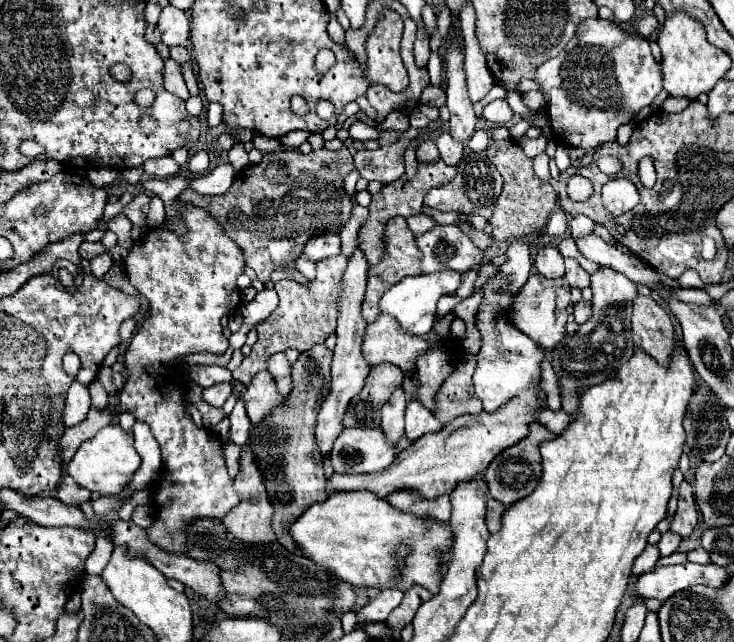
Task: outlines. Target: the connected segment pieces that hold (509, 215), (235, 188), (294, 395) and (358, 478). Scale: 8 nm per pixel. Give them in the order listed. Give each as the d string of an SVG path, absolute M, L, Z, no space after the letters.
M496 140L486 148L488 160L498 168L498 172L504 178L502 194L494 206L494 214L488 220L494 228L494 240L514 240L520 236L528 236L534 232L540 232L550 214L556 208L556 192L550 184L544 184L532 170L532 158L524 154L524 150L514 140Z
M326 148L312 154L280 150L264 154L260 164L250 164L236 174L230 190L222 196L202 196L184 190L180 200L210 212L222 228L244 250L246 266L256 272L260 282L268 282L276 264L290 266L310 238L320 234L340 234L352 216L354 198L344 190L344 178L354 170L348 148L330 152Z
M324 344L302 352L296 364L292 366L290 394L272 412L268 412L260 424L252 426L250 430L248 446L264 476L264 486L274 506L272 528L276 532L276 540L288 550L296 550L296 544L292 544L292 538L288 536L288 524L292 524L292 520L296 520L296 516L300 516L312 502L320 502L324 500L324 496L328 496L322 454L316 446L314 426L316 416L320 412L320 404L332 388L330 364L332 352Z
M520 392L516 400L510 400L504 408L496 412L480 412L480 414L462 414L452 422L444 424L440 432L426 434L404 448L390 468L370 474L338 474L334 472L328 478L328 486L334 492L352 492L352 490L368 490L378 498L386 498L390 492L398 490L414 490L420 498L434 500L442 494L450 494L458 482L472 480L482 476L488 464L500 454L504 448L516 444L528 434L528 424L532 422L532 414L542 404L532 400L532 392Z

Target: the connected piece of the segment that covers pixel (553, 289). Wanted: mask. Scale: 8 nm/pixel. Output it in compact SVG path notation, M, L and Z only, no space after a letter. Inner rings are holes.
M532 274L512 304L512 322L524 334L536 340L544 350L552 350L562 340L568 318L566 312L568 306L570 306L570 284L568 280L564 280L564 276L544 278L540 274Z

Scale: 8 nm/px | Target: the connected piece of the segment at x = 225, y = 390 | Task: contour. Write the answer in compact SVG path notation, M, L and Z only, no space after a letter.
M222 382L222 384L214 384L210 388L204 390L204 400L216 408L222 408L222 404L228 400L228 396L232 394L232 386L230 382Z

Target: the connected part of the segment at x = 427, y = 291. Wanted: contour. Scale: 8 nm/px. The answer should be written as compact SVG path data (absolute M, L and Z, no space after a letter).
M434 272L434 274L426 274L426 276L410 276L400 280L398 284L394 284L382 298L380 298L380 312L390 314L392 318L398 320L400 328L410 334L410 336L424 336L432 330L434 320L438 320L438 312L436 312L436 302L442 294L454 294L456 288L460 286L460 278L462 272Z

